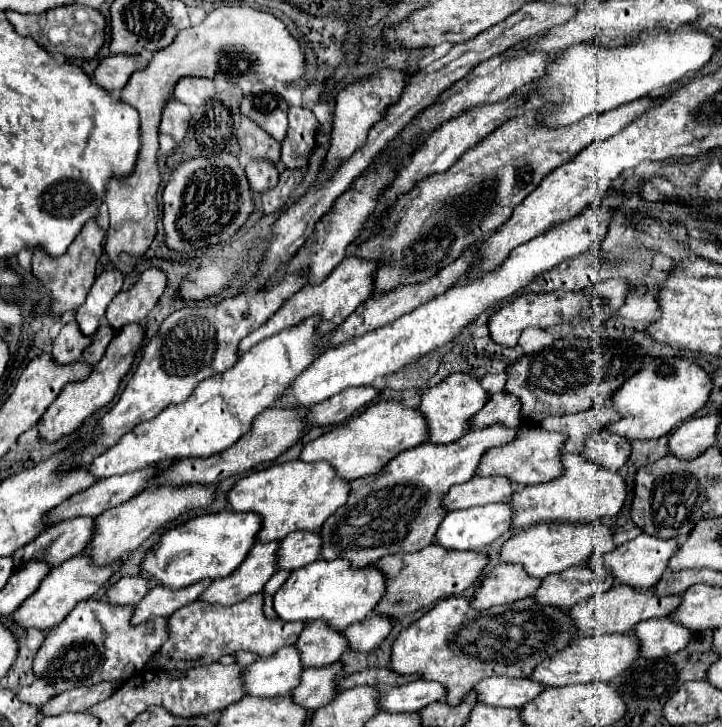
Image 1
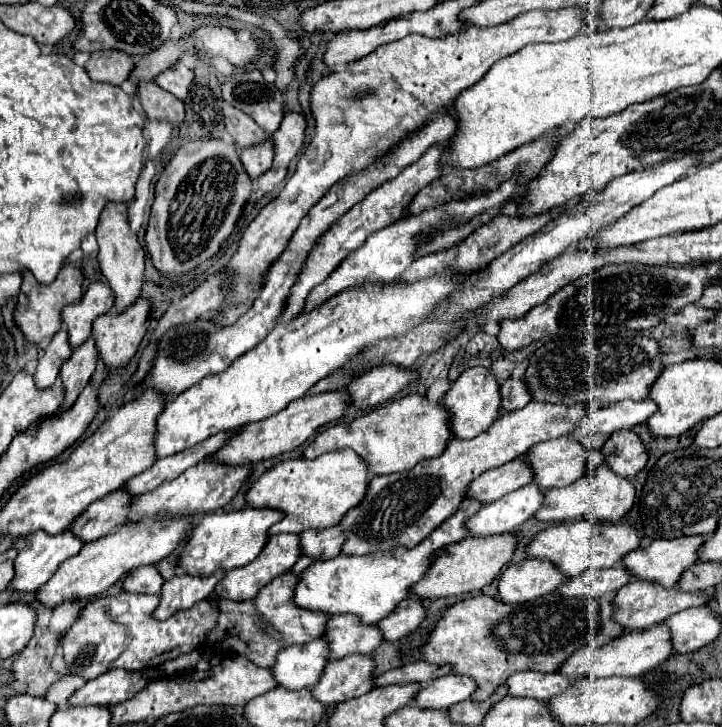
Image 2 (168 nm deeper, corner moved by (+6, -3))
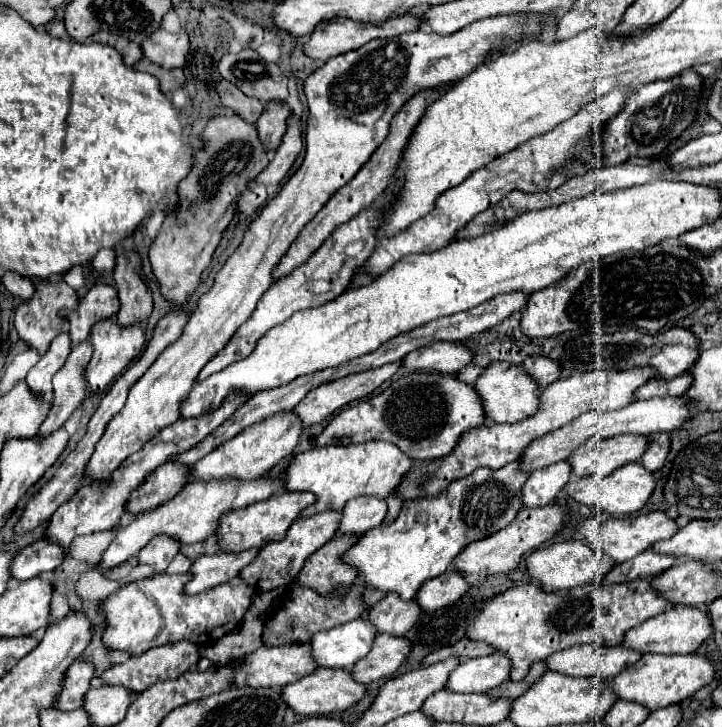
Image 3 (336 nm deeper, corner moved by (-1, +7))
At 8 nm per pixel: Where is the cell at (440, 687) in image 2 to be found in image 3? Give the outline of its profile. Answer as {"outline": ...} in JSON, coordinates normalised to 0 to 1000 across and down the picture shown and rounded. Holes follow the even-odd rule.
{"outline":[[[694,898],[647,906],[622,928],[619,948],[633,953],[672,953],[702,937],[705,926],[708,909]]]}

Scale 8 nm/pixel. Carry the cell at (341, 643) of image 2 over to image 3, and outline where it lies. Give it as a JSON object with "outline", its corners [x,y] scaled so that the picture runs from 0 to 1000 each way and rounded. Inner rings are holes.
{"outline":[[[539,816],[533,824],[514,835],[508,851],[522,862],[525,871],[561,873],[580,854],[583,846],[586,840],[575,824],[558,827],[555,821]]]}

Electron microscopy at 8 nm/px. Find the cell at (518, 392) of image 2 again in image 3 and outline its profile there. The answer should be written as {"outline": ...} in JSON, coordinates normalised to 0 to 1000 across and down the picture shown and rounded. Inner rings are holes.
{"outline":[[[733,488],[727,497],[724,497],[724,508],[744,521],[744,527],[749,532],[771,524],[777,519],[777,508],[774,508],[774,499],[769,494],[760,494],[755,488]]]}

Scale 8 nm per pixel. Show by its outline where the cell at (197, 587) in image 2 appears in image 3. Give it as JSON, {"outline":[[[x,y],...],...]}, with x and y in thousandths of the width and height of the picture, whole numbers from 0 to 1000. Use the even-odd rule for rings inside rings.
{"outline":[[[342,755],[342,761],[306,761],[303,758],[298,763],[278,763],[265,780],[267,796],[256,805],[256,816],[270,818],[328,794],[331,785],[356,766],[356,761],[359,755]]]}

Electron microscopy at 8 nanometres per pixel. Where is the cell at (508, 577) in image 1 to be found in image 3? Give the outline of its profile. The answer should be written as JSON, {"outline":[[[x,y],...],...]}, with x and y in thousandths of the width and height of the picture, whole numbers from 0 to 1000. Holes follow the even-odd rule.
{"outline":[[[780,744],[780,747],[766,747],[760,752],[744,755],[730,766],[730,783],[735,796],[744,796],[752,810],[758,813],[774,813],[774,810],[794,810],[802,805],[824,802],[832,805],[841,794],[841,788],[852,780],[852,772],[846,772],[838,761],[830,761],[810,750],[807,744]]]}

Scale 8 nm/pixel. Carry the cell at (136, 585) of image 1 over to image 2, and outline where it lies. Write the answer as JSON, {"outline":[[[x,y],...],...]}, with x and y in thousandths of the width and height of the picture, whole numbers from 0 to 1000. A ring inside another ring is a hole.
{"outline":[[[213,777],[186,783],[169,802],[172,813],[177,816],[199,816],[199,818],[219,818],[227,796],[219,791]]]}

